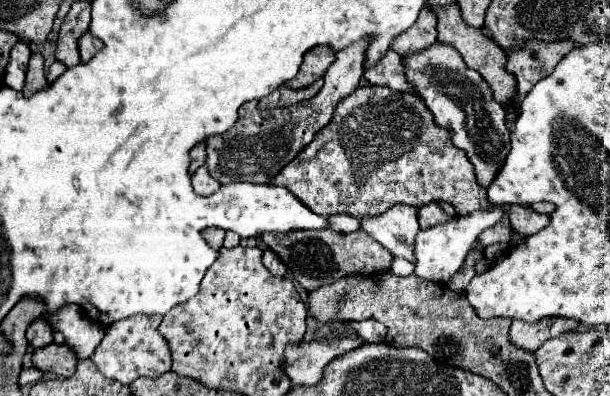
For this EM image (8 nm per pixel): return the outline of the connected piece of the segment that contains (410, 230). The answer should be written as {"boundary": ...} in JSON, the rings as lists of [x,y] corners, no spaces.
{"boundary":[[[394,205],[378,217],[360,219],[362,229],[382,243],[394,257],[404,257],[414,263],[414,241],[418,225],[418,209],[408,205]]]}

